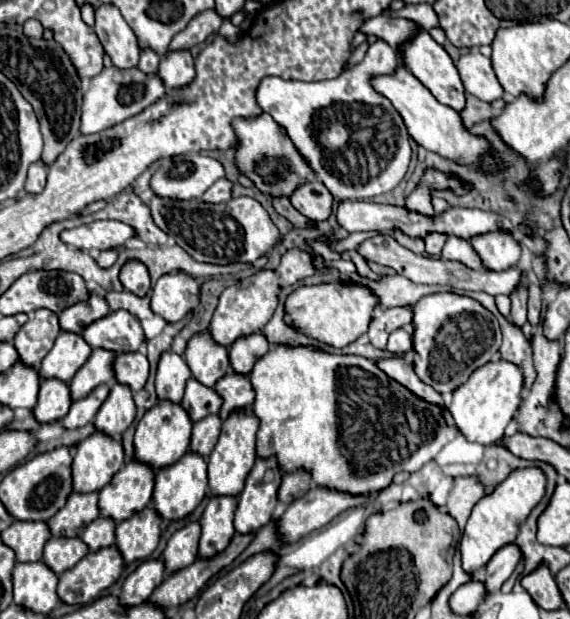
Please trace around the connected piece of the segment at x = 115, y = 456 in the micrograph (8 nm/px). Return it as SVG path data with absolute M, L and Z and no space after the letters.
M93 433L75 447L73 453L73 491L93 493L101 491L123 465L121 441L105 433Z

